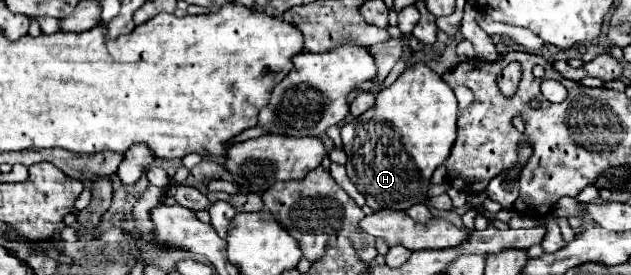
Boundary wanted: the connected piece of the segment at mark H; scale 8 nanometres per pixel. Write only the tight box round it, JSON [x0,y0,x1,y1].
[341,63,457,211]

